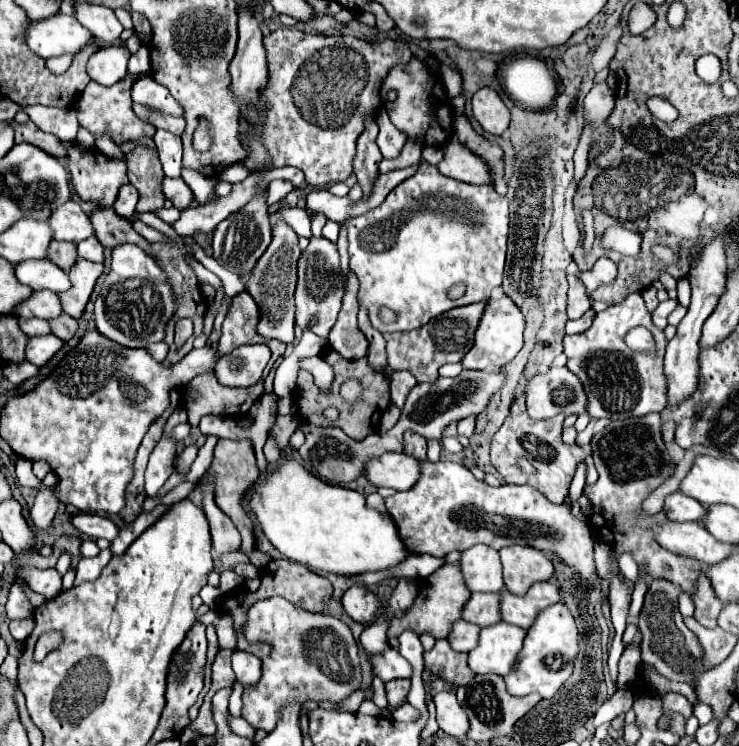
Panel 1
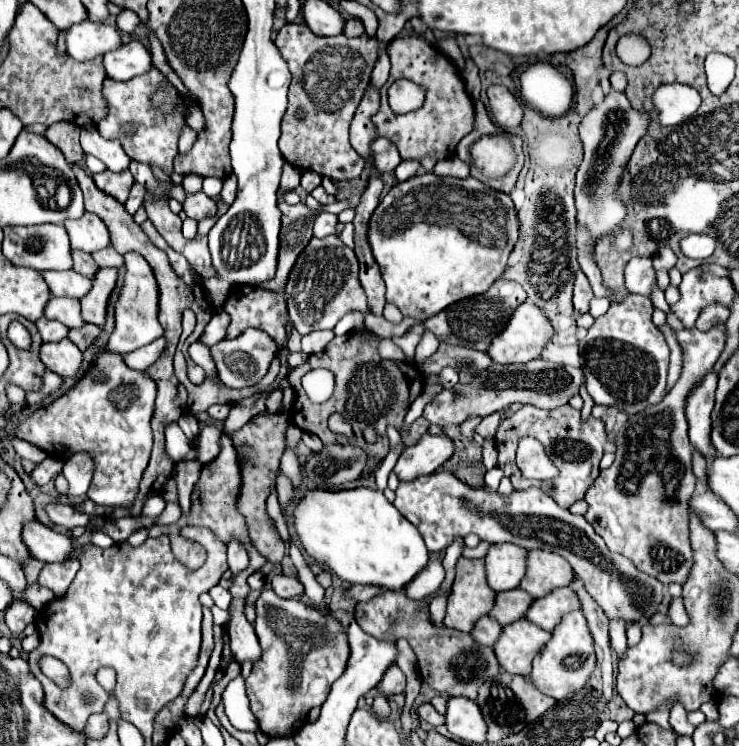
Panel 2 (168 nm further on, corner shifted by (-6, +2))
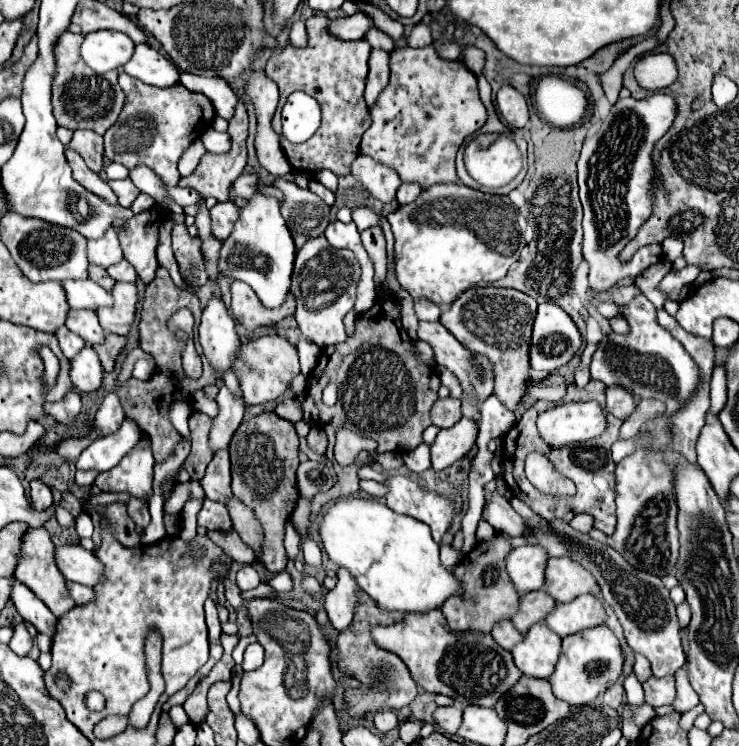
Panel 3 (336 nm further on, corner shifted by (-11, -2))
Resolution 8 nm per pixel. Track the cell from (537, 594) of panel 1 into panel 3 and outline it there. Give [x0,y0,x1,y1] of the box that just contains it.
[546,595,606,637]

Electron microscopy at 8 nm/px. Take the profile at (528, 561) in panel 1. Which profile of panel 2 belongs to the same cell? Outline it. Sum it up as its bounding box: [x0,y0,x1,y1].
[519,551,573,599]

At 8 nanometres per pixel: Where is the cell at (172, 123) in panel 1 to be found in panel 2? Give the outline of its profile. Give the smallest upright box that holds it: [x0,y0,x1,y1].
[179,127,197,153]

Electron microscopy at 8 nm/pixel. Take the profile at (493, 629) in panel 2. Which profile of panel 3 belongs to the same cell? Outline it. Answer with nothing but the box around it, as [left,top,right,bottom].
[492,621,518,651]

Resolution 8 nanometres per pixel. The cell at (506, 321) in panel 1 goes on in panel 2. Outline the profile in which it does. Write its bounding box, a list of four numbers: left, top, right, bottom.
[487,303,547,365]

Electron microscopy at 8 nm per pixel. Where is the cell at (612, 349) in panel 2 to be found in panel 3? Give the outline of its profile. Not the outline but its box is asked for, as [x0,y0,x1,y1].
[590,295,700,415]

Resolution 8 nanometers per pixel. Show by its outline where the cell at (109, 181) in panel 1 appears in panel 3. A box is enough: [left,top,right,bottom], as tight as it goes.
[108,179,140,207]

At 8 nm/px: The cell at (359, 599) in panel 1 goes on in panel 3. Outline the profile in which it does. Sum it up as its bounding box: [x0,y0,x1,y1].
[372,609,522,707]

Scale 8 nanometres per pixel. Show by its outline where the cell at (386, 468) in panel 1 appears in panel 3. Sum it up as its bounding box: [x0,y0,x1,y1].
[430,417,478,471]

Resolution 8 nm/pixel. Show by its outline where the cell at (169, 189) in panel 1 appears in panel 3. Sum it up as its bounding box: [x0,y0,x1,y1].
[210,201,240,241]

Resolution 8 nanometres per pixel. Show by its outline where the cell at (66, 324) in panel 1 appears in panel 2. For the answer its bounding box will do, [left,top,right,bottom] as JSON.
[69,323,101,351]

